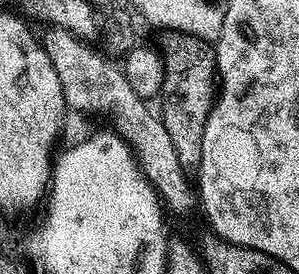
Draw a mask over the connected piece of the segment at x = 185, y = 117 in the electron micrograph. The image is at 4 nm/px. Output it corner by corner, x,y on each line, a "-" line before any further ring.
168,32
161,44
161,56
163,59
163,113
161,120
165,131
169,131
169,139
173,139
173,147
177,151
177,159
185,167
198,166
201,159
201,135
205,135
205,123
211,114
211,108
215,106
217,96
217,68
215,62
215,50
212,42
203,40
202,37
194,37
188,33

